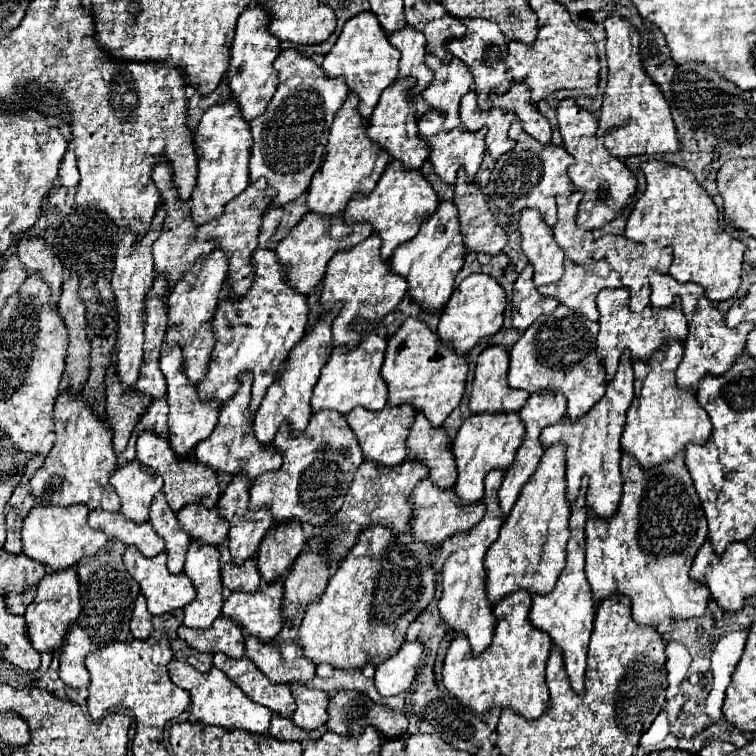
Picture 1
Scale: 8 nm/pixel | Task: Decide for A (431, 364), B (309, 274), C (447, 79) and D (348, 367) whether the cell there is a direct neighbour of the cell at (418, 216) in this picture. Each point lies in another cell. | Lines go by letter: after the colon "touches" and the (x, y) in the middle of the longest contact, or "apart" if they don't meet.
A: apart
B: touches (358, 222)
C: apart
D: apart

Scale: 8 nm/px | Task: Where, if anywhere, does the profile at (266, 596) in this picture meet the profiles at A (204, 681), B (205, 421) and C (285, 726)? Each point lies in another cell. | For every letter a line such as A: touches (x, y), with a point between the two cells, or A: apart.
A: apart
B: apart
C: apart

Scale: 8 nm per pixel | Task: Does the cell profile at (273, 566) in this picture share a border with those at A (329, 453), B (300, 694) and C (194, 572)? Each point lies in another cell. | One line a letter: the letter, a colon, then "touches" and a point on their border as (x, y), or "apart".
A: touches (287, 521)
B: apart
C: apart

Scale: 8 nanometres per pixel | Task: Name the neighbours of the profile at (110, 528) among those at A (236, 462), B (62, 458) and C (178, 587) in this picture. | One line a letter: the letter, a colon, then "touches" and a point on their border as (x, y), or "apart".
A: apart
B: touches (105, 510)
C: touches (143, 554)

